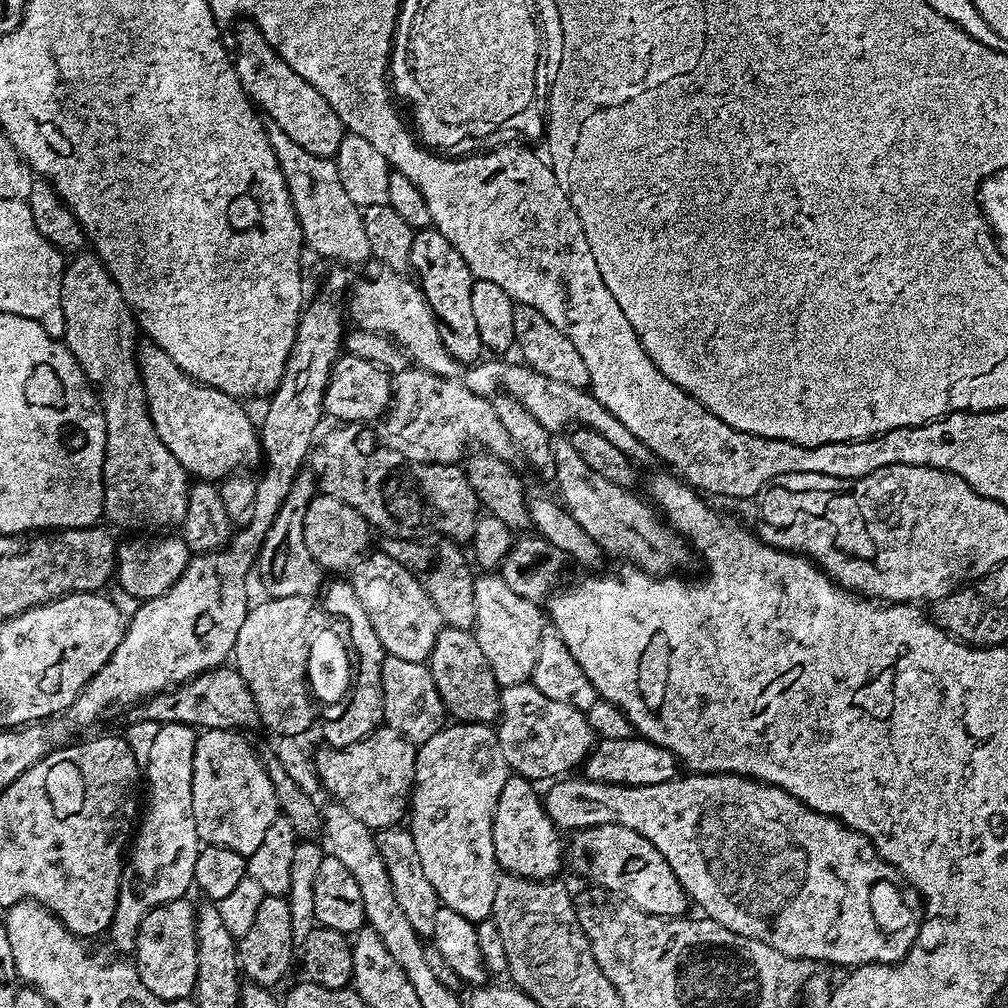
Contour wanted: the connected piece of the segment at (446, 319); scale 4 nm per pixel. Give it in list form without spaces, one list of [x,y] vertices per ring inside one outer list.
[[[435,227],[421,228],[412,237],[412,263],[420,275],[418,287],[428,300],[436,323],[440,326],[442,340],[448,353],[461,364],[471,366],[481,359],[480,352],[485,351],[482,338],[479,337],[477,319],[474,318],[471,290],[474,281],[468,263],[462,254]]]

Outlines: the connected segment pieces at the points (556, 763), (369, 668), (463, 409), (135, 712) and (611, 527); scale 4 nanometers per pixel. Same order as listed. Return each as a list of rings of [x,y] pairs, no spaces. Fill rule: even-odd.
[[[531,682],[503,689],[496,734],[511,771],[533,782],[551,781],[571,773],[568,771],[575,764],[583,765],[594,747],[594,731],[587,715],[577,705],[546,698]]]
[[[336,578],[329,588],[327,585],[323,589],[324,608],[330,615],[337,616],[338,619],[348,623],[348,628],[352,631],[352,636],[350,635],[351,647],[356,656],[360,655],[360,669],[358,667],[355,669],[350,695],[343,705],[344,713],[324,724],[323,743],[329,748],[349,748],[354,742],[358,742],[376,731],[384,720],[384,691],[380,688],[380,675],[386,653],[378,634],[374,634],[370,614],[366,614],[366,606],[362,606],[362,598],[358,598],[355,583],[348,581],[347,584],[346,581],[340,579],[344,578]]]
[[[409,366],[394,380],[394,399],[386,413],[388,432],[404,440],[402,452],[409,461],[429,466],[457,463],[467,440],[473,440],[481,449],[511,461],[514,450],[512,436],[500,421],[497,405],[492,403],[489,397],[479,396],[466,387],[463,379],[439,376]]]
[[[221,666],[210,672],[203,672],[175,685],[174,690],[157,692],[127,709],[129,721],[156,720],[161,724],[186,724],[200,730],[210,728],[227,728],[245,730],[244,728],[261,727],[258,706],[250,686],[242,674],[232,666]]]
[[[557,439],[554,451],[554,481],[560,486],[562,503],[574,522],[578,522],[605,553],[621,552],[635,567],[661,578],[679,573],[676,572],[679,568],[687,566],[689,545],[643,495],[635,496],[637,493],[633,489],[614,486],[614,482],[606,482],[602,474],[594,474],[594,470],[582,462],[578,450],[574,450],[571,439]]]

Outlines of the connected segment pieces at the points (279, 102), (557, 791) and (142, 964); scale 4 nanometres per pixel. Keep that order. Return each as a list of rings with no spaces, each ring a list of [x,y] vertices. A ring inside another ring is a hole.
[[[258,30],[252,32],[236,32],[230,36],[230,55],[236,65],[236,73],[244,87],[244,93],[252,99],[252,103],[275,127],[280,128],[302,150],[310,150],[310,154],[335,157],[344,141],[346,129],[338,118],[336,111],[318,94],[302,74],[290,70],[290,66],[279,56],[275,48],[266,42],[266,38]]]
[[[710,772],[707,774],[680,774],[675,780],[647,784],[646,786],[626,786],[625,784],[603,784],[593,780],[577,778],[560,778],[551,785],[552,789],[543,793],[542,799],[546,814],[554,821],[557,828],[565,833],[576,832],[579,828],[591,830],[599,828],[602,824],[616,824],[620,828],[629,828],[638,834],[642,834],[655,846],[670,862],[670,870],[678,878],[678,882],[684,887],[685,893],[690,897],[691,903],[701,908],[707,919],[726,926],[726,930],[734,930],[734,934],[742,934],[746,938],[754,938],[758,942],[766,942],[774,946],[782,954],[799,960],[815,960],[828,964],[897,964],[903,960],[904,955],[912,949],[916,942],[918,931],[918,916],[912,912],[903,912],[900,904],[894,897],[888,896],[884,900],[884,920],[876,917],[876,908],[872,905],[872,891],[879,880],[884,880],[888,875],[893,875],[892,865],[876,851],[867,836],[849,828],[840,819],[828,816],[825,812],[816,812],[810,806],[806,806],[798,798],[794,798],[785,788],[775,788],[773,784],[765,784],[763,780],[753,780],[751,776],[734,776],[730,772]]]
[[[188,898],[171,900],[169,904],[158,906],[150,910],[140,927],[136,938],[134,949],[134,967],[136,973],[140,975],[140,983],[144,985],[147,992],[153,992],[160,1000],[182,1000],[193,995],[196,986],[196,975],[198,974],[198,964],[200,949],[198,947],[198,912]]]

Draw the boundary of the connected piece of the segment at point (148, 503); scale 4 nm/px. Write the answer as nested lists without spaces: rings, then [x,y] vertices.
[[[76,254],[67,261],[62,282],[62,306],[64,307],[64,335],[62,337],[84,375],[94,385],[106,418],[106,450],[104,451],[104,516],[120,524],[137,524],[140,528],[168,530],[171,524],[183,525],[188,509],[189,473],[166,450],[158,438],[156,428],[148,413],[148,399],[144,383],[140,380],[138,363],[138,325],[132,308],[126,302],[122,290],[100,257],[95,254]]]

